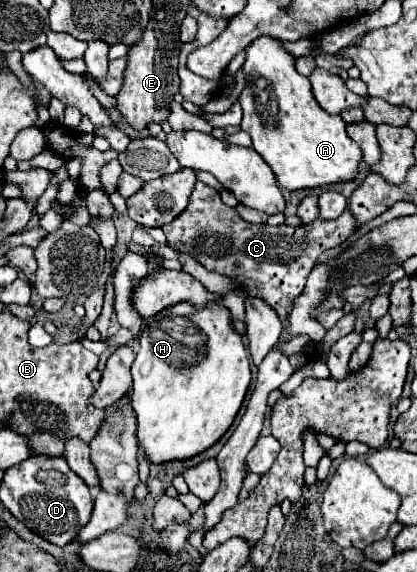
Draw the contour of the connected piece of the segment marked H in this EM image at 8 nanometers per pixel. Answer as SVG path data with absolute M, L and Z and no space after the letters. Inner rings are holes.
M176 303L150 317L140 335L140 347L132 365L132 409L138 419L138 439L152 463L188 459L214 445L232 425L250 385L250 361L242 335L232 325L232 313L224 303L192 307Z

